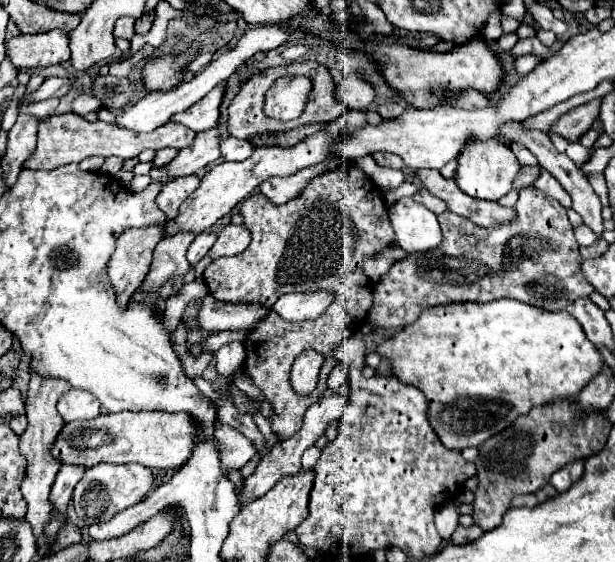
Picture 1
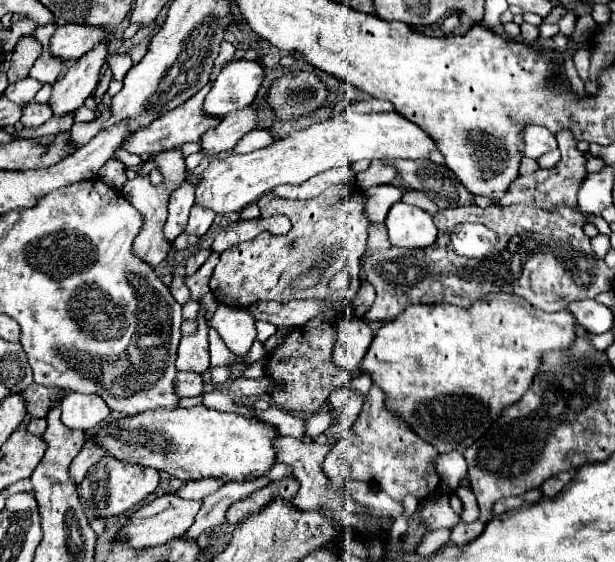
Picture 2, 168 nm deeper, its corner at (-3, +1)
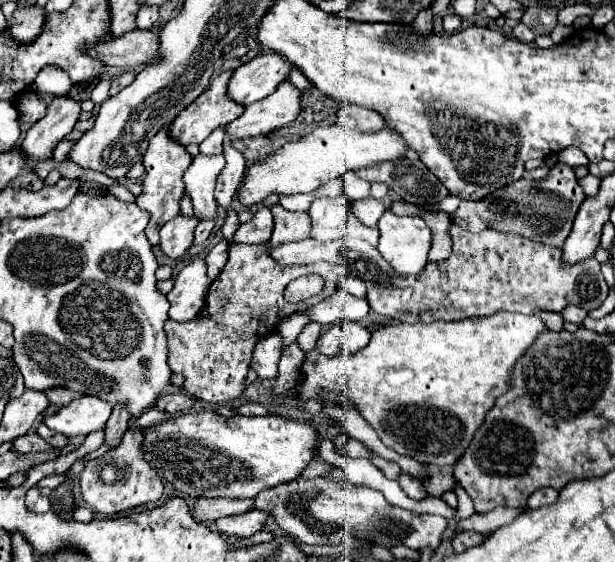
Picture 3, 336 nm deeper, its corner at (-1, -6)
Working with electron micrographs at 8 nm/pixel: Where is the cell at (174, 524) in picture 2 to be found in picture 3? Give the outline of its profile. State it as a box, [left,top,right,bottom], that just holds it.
[193,498,255,522]

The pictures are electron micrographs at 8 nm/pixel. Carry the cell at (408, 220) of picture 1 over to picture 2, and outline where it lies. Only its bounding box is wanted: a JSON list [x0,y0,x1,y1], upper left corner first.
[385,201,437,247]

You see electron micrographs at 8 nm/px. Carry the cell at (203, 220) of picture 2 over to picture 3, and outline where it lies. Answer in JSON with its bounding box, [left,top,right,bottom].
[183,154,225,220]

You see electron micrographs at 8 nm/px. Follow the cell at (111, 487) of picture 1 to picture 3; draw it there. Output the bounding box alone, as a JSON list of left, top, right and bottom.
[79,430,163,514]

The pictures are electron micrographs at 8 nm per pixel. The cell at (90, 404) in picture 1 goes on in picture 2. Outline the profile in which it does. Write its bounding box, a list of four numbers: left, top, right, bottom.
[61,393,109,431]

